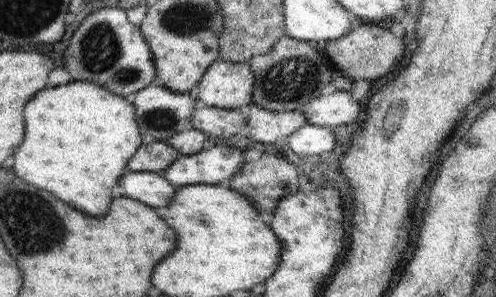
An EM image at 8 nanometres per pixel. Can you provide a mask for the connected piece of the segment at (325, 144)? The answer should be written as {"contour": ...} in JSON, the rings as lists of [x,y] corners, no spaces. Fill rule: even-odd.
{"contour":[[[306,123],[290,134],[286,140],[288,146],[298,156],[306,156],[306,154],[318,156],[318,154],[326,154],[334,150],[336,136],[334,136],[334,130],[328,127]]]}

